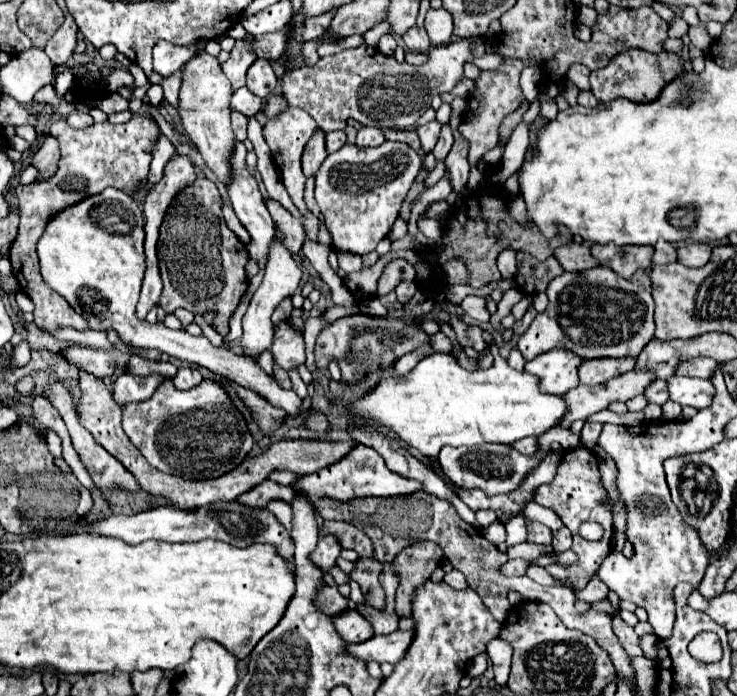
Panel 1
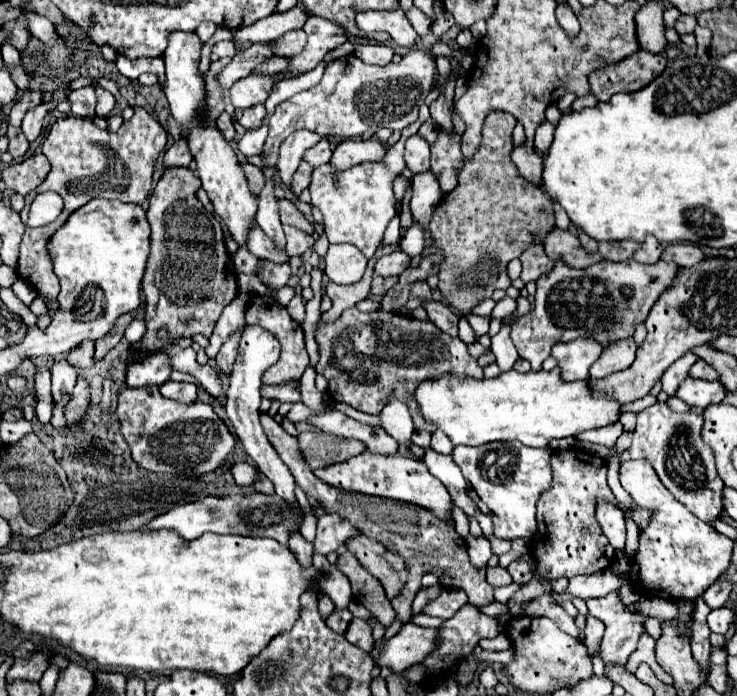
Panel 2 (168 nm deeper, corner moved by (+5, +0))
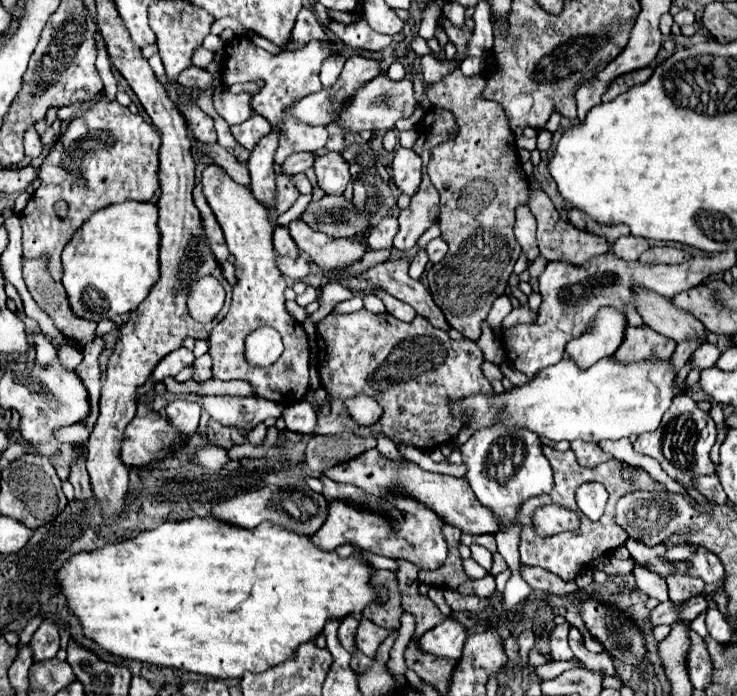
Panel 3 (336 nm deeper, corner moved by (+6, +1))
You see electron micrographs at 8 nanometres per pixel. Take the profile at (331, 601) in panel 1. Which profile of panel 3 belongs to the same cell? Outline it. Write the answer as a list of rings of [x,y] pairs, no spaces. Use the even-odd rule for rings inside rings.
[[[354,617],[342,619],[340,629],[338,629],[338,639],[340,639],[342,647],[344,647],[348,653],[354,653],[354,651],[356,651],[356,641],[354,641],[356,629],[358,629],[358,619],[354,619]]]

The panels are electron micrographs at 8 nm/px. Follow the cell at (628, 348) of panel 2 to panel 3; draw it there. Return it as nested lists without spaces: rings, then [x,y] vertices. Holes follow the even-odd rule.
[[[646,325],[640,327],[626,327],[626,337],[620,345],[620,349],[616,351],[616,359],[624,361],[624,363],[632,363],[632,361],[642,361],[642,359],[650,359],[650,357],[670,357],[676,349],[676,341],[656,333],[654,329],[648,329]]]

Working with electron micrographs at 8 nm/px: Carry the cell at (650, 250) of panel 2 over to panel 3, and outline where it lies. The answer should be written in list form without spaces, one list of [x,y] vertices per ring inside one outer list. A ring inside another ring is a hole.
[[[626,235],[626,237],[618,237],[616,243],[612,243],[612,253],[624,261],[636,261],[640,257],[640,253],[644,253],[648,249],[648,241],[642,237],[634,237],[634,235]]]

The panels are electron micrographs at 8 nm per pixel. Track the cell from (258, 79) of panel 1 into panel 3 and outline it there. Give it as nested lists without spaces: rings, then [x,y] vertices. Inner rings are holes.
[[[218,87],[214,93],[214,107],[228,125],[240,125],[252,115],[252,111],[248,107],[250,99],[252,99],[252,95],[248,95],[248,93],[232,95],[228,89]]]

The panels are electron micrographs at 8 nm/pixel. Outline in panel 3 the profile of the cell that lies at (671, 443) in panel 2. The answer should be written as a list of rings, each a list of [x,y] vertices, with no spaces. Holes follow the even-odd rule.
[[[680,395],[672,401],[672,407],[664,413],[660,427],[636,439],[634,451],[654,457],[672,479],[682,481],[686,487],[692,487],[692,477],[710,475],[716,469],[708,457],[714,441],[716,441],[716,427],[712,417],[700,411],[688,395]]]

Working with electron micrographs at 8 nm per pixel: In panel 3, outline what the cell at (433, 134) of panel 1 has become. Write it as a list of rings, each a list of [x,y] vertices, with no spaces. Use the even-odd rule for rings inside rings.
[[[398,149],[394,153],[394,163],[392,163],[392,179],[398,187],[400,193],[412,197],[416,189],[420,187],[420,173],[422,161],[412,149]]]

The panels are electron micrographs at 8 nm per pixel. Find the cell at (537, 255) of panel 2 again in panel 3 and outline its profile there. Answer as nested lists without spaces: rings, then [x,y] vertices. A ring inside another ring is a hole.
[[[526,205],[516,207],[514,235],[520,243],[520,247],[528,253],[528,259],[532,261],[540,251],[538,251],[538,243],[536,243],[536,219]]]

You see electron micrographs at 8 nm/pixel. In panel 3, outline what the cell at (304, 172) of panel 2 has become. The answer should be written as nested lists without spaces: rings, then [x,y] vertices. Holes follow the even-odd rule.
[[[278,175],[276,177],[276,199],[274,205],[268,207],[270,219],[276,219],[280,213],[284,213],[286,209],[292,207],[292,203],[298,199],[298,189],[290,183],[290,177],[286,175]]]

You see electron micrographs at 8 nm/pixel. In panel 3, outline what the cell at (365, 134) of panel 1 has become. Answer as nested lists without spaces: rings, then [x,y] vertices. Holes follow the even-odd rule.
[[[332,151],[322,157],[316,157],[314,173],[318,185],[328,195],[342,195],[346,191],[348,181],[352,179],[352,175],[348,173],[348,163],[342,159],[340,153],[332,153]]]

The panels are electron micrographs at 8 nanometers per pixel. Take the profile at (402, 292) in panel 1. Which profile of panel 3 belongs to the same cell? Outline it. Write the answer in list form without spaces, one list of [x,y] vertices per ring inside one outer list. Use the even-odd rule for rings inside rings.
[[[442,237],[432,239],[432,241],[426,245],[426,253],[428,253],[428,257],[430,257],[432,263],[440,261],[440,259],[446,255],[446,251],[448,251],[448,247],[446,247],[446,243],[444,243]]]

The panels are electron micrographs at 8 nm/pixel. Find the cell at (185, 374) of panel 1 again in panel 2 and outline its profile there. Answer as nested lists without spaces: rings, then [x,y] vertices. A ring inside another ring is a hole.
[[[169,380],[169,382],[159,386],[159,392],[165,398],[173,398],[173,400],[185,402],[185,404],[191,404],[197,398],[197,386],[189,384],[189,382],[173,382],[173,380]]]

